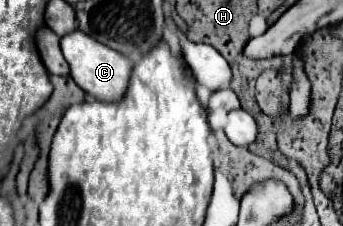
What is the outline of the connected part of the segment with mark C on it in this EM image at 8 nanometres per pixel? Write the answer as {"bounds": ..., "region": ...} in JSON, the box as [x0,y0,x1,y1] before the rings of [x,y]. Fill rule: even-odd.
{"bounds":[61,28,133,102],"region":[[[75,28],[69,34],[61,36],[61,50],[63,56],[71,68],[71,78],[77,82],[79,88],[83,88],[91,98],[103,100],[103,102],[115,102],[123,96],[123,90],[127,88],[127,78],[131,74],[133,62],[123,56],[117,50],[109,50],[83,30]]]}

